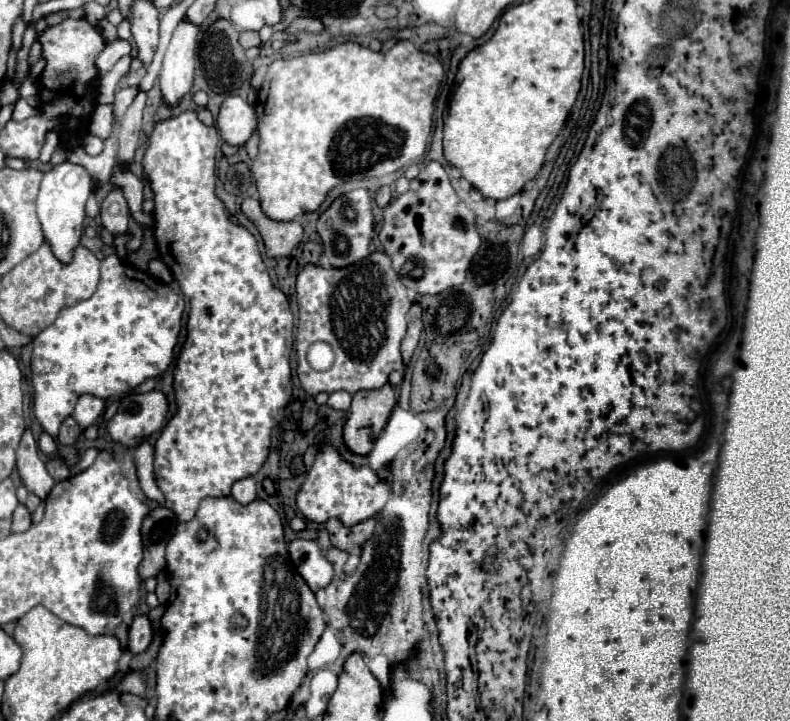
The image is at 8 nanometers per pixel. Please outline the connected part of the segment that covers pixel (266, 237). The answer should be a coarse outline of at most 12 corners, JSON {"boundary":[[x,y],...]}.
{"boundary":[[255,198],[243,214],[257,226],[267,256],[287,256],[301,240],[299,222],[265,216]]}

